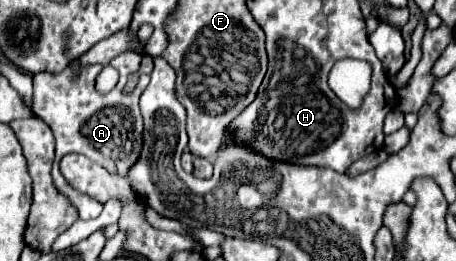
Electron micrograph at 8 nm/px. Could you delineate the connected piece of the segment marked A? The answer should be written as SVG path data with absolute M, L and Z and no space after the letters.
M121 53L111 59L111 65L119 71L119 83L109 93L101 95L95 89L95 79L101 71L101 65L85 65L79 71L67 67L63 73L35 73L33 75L33 113L41 117L53 131L57 151L55 151L55 165L53 165L53 181L79 209L81 219L95 219L103 211L103 203L91 195L85 195L73 189L59 171L61 157L69 153L79 153L95 161L97 165L105 167L109 173L117 173L127 177L129 169L137 163L143 149L143 117L139 111L139 97L149 83L147 75L139 77L137 87L131 93L123 93L127 77L139 73L141 55L137 53Z

